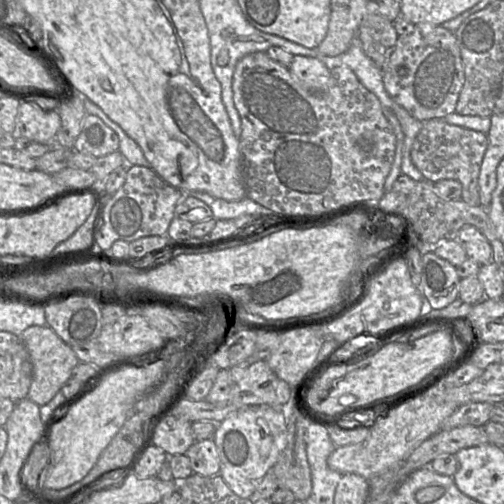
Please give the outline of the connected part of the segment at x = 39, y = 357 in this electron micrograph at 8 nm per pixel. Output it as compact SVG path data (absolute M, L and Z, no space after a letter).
M48 325L28 327L23 331L21 339L27 348L32 363L32 382L27 398L39 406L45 405L71 378L71 372L79 360L71 346L58 337Z

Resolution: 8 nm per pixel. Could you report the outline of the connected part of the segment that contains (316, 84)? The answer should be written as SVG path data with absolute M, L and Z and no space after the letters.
M294 55L289 69L311 91L324 91L328 86L331 70L318 57Z

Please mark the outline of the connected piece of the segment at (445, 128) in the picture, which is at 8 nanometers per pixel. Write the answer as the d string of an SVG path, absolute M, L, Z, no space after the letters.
M430 119L423 122L411 148L411 160L424 179L435 183L442 179L455 179L462 185L461 200L470 206L480 205L479 174L488 146L487 134L445 122Z

